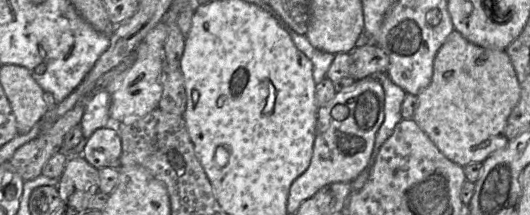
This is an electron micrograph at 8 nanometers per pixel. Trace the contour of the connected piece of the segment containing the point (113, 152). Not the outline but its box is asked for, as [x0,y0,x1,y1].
[83,128,122,170]

